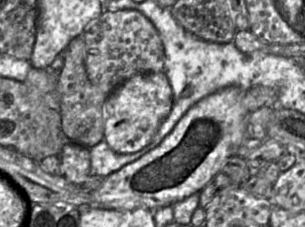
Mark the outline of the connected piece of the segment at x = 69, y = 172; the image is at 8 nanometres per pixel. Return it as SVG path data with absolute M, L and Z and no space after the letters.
M67 143L59 154L62 176L81 186L90 175L90 148Z

